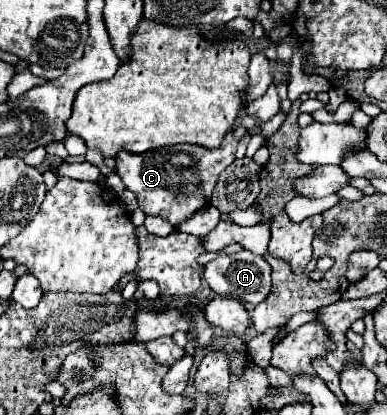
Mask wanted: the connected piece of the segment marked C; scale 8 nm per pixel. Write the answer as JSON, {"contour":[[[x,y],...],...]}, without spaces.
{"contour":[[[233,128],[223,138],[217,150],[205,150],[205,146],[181,144],[181,146],[163,146],[161,150],[149,150],[145,154],[129,154],[121,150],[117,154],[117,174],[121,176],[127,190],[137,196],[139,208],[145,214],[159,216],[167,220],[173,228],[189,220],[197,210],[207,206],[219,174],[235,160],[237,138]]]}

